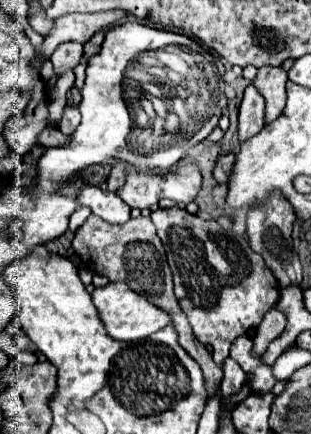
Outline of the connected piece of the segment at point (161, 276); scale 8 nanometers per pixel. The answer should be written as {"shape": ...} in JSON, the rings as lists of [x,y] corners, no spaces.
{"shape":[[[90,215],[84,221],[84,225],[80,225],[78,231],[74,233],[72,249],[82,259],[84,267],[90,269],[92,273],[104,275],[104,277],[108,277],[108,281],[122,281],[122,283],[130,285],[132,291],[142,293],[152,305],[158,305],[162,311],[170,313],[172,325],[178,333],[178,343],[202,367],[210,397],[214,397],[216,385],[222,381],[222,369],[212,361],[210,351],[194,337],[194,331],[190,329],[188,317],[180,311],[180,305],[178,305],[174,291],[172,291],[172,287],[174,287],[172,285],[172,271],[166,261],[166,251],[160,243],[160,237],[156,235],[156,227],[154,227],[152,219],[140,215],[140,217],[132,217],[130,221],[126,221],[122,225],[110,225],[110,223],[102,221],[100,217]]]}

